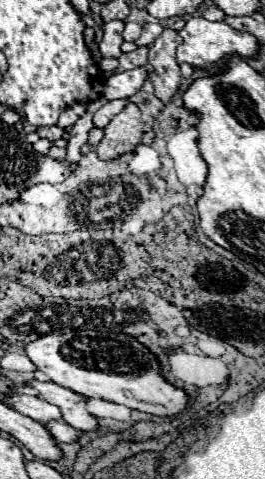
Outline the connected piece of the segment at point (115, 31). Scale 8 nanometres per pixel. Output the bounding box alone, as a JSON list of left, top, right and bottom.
[99,20,125,58]

